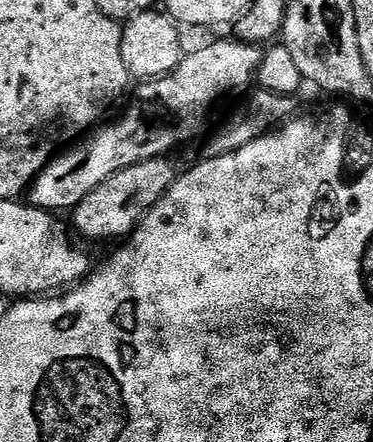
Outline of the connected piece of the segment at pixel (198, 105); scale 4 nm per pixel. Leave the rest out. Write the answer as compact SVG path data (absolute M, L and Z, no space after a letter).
M214 41L195 53L187 52L182 62L166 76L143 80L134 101L138 109L120 114L107 125L99 124L89 135L59 152L30 187L29 204L47 211L73 211L84 195L92 195L92 191L96 191L104 179L112 179L116 171L173 154L173 149L196 140L202 132L207 132L206 116L213 111L214 104L229 89L242 89L255 80L262 55L259 46L244 41Z

